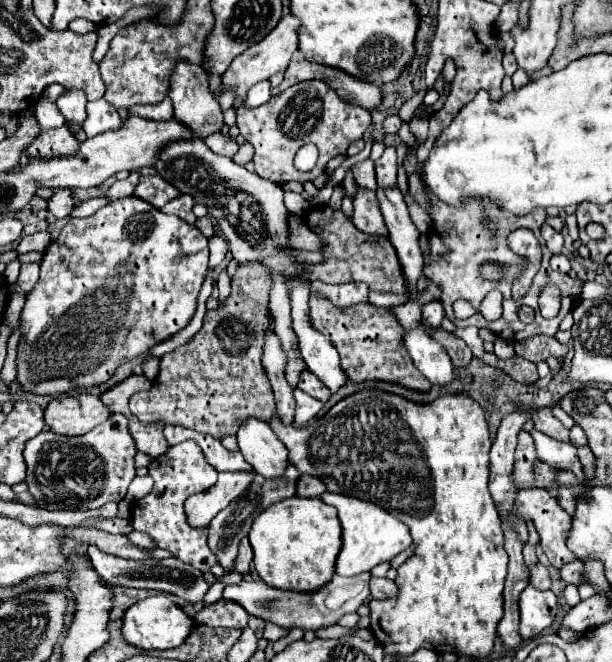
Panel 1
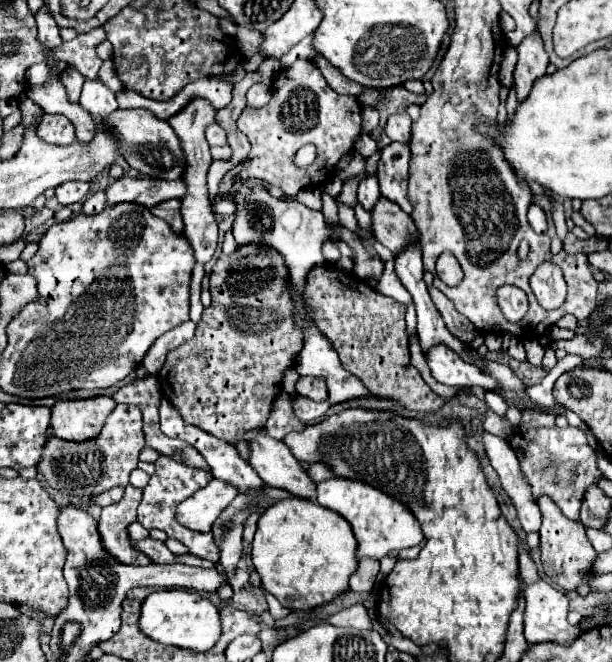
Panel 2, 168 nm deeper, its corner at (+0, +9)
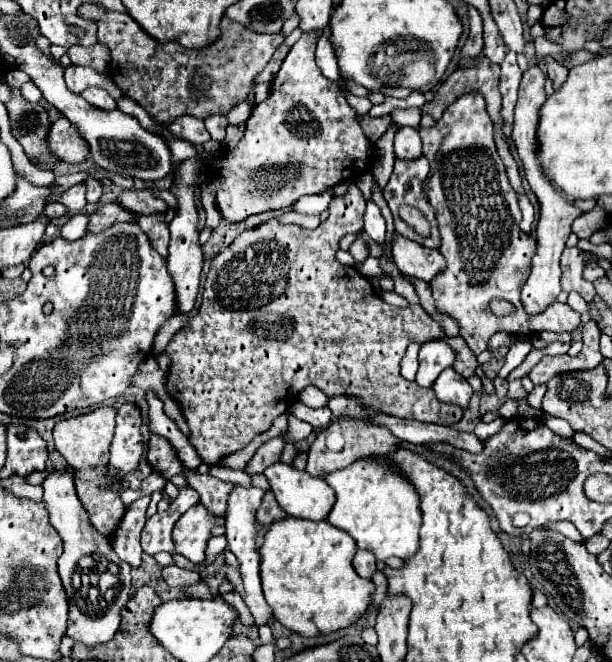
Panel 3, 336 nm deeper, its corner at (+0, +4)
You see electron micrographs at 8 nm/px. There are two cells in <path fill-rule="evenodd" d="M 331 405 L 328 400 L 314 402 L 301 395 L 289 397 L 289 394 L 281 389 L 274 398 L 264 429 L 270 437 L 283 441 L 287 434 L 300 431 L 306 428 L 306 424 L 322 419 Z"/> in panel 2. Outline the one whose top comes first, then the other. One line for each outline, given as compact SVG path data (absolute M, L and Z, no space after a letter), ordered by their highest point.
M281 389L278 396L274 398L269 419L265 423L266 433L269 433L269 436L275 440L283 441L287 434L304 428L306 428L305 423L294 414L292 397Z
M301 395L292 396L294 414L301 422L304 422L305 425L322 419L331 405L328 400L314 402L311 398L301 397Z

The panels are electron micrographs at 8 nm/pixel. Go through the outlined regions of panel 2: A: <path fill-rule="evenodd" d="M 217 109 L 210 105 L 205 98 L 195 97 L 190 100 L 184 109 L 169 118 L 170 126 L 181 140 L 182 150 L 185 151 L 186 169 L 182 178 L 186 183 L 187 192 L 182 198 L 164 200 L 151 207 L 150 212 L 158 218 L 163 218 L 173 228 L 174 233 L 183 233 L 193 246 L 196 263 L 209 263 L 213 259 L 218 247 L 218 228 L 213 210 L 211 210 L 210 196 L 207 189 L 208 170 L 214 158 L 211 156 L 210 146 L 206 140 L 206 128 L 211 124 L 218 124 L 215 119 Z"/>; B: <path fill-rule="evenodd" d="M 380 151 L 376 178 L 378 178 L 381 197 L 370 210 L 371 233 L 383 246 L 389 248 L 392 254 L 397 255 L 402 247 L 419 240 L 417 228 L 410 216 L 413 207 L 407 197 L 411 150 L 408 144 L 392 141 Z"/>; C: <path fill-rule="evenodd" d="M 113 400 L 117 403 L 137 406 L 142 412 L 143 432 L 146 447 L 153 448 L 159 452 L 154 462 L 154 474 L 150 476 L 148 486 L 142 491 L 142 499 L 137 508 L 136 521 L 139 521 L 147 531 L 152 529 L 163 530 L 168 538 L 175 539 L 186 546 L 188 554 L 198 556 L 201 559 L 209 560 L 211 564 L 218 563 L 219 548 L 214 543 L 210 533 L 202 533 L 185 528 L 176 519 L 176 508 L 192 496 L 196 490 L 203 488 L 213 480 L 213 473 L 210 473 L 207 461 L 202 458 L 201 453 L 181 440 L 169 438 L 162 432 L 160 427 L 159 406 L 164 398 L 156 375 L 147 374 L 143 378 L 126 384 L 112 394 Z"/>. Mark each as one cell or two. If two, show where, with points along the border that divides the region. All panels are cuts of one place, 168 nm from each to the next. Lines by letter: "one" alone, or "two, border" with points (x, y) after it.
A: two, border (180, 199), (180, 213), (183, 223), (182, 232)
B: two, border (381, 197), (394, 201), (409, 215)
C: two, border (159, 455), (175, 456), (183, 459), (188, 464), (202, 467), (209, 471)

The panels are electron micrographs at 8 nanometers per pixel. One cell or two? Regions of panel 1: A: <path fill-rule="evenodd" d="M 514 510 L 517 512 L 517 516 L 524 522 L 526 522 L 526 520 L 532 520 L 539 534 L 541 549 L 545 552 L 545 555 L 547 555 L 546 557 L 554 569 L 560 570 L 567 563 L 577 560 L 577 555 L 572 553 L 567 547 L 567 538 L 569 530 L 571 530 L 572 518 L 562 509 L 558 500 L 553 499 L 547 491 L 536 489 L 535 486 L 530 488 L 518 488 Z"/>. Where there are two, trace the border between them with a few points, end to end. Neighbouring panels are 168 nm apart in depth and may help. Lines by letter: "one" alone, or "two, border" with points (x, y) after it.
A: one

